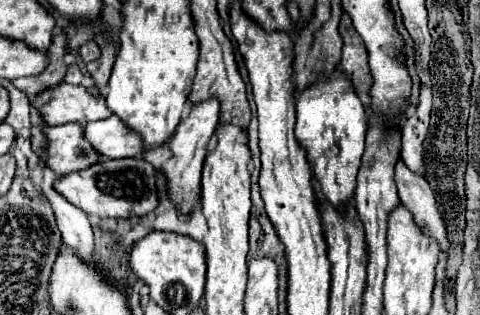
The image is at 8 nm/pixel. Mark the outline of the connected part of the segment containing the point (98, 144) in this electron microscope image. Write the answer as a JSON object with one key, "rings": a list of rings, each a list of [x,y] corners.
{"rings":[[[110,116],[84,126],[84,138],[104,158],[130,158],[142,152],[142,142],[136,132],[130,132],[118,116]]]}

